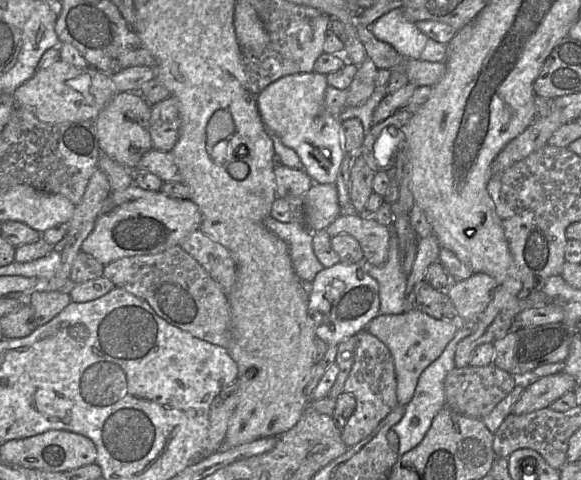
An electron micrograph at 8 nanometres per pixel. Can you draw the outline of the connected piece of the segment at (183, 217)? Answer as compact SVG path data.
M132 184L123 191L110 191L81 251L106 266L123 257L157 254L180 245L186 236L200 229L200 224L200 210L191 199L174 199Z

